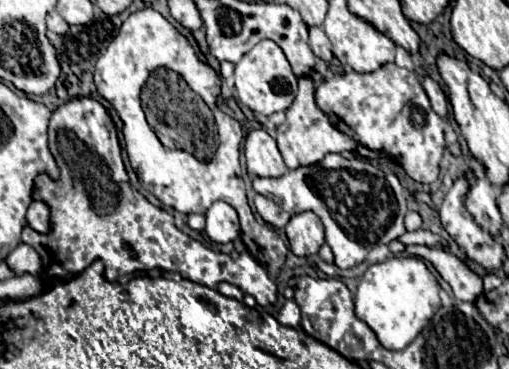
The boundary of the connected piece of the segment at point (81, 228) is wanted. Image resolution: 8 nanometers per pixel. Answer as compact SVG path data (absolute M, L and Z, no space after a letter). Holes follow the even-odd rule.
M83 96L61 104L51 116L49 146L61 168L61 178L57 182L51 178L35 178L35 200L41 200L49 206L51 230L47 234L39 234L31 228L23 230L23 242L33 246L41 256L43 284L53 282L55 278L79 274L93 260L101 258L105 262L105 276L111 282L117 280L117 274L149 272L153 268L161 268L179 272L181 276L209 288L215 288L219 282L235 284L241 288L241 292L252 295L262 307L275 302L275 282L249 252L241 252L239 258L233 260L223 252L205 248L201 242L183 234L175 226L169 212L153 206L131 184L111 182L111 172L103 160L121 160L121 148L117 128L103 104ZM75 184L81 186L91 200Z

